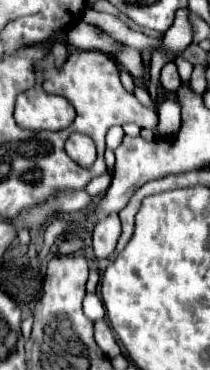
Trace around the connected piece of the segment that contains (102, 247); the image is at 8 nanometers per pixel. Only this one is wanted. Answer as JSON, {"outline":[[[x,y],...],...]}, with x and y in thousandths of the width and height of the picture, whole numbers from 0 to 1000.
{"outline":[[[514,581],[505,592],[467,597],[448,614],[448,635],[438,635],[448,689],[457,695],[514,695],[543,678],[562,641],[571,641],[562,581]]]}

